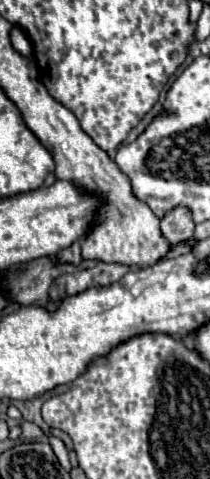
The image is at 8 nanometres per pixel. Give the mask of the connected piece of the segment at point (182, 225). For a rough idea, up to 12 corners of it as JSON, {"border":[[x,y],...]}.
{"border":[[184,207],[162,219],[162,233],[174,245],[188,241],[194,221]]}

